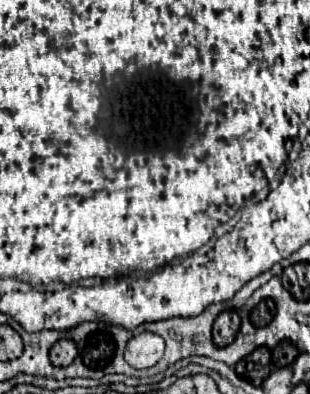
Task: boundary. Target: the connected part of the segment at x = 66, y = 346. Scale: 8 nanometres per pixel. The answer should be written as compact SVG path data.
M59 340L51 348L51 364L53 366L69 366L77 356L77 346L71 340Z

